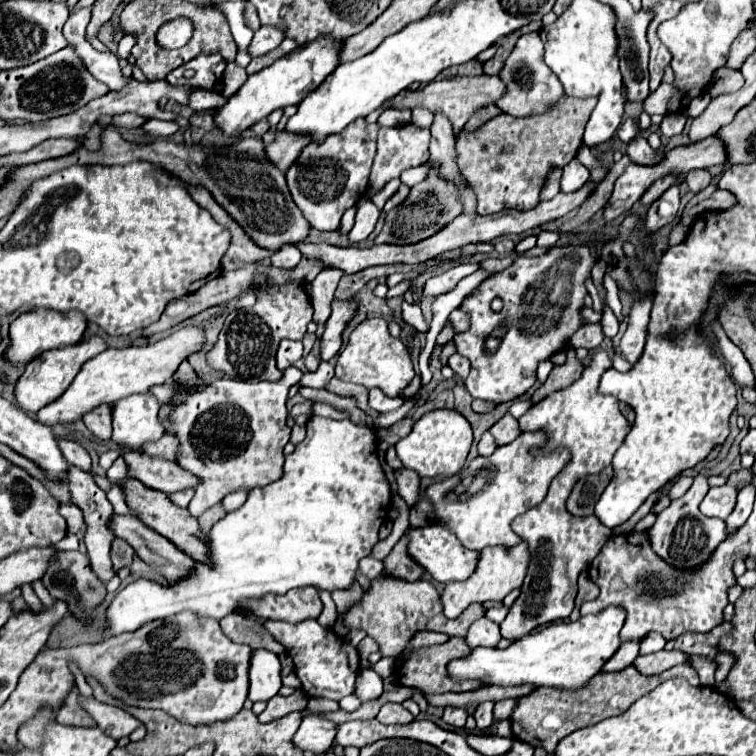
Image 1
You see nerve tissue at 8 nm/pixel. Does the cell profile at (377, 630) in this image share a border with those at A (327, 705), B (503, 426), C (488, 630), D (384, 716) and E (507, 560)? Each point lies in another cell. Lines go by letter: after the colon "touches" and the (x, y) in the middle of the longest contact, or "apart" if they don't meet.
A: apart
B: apart
C: touches (471, 624)
D: apart
E: touches (458, 615)

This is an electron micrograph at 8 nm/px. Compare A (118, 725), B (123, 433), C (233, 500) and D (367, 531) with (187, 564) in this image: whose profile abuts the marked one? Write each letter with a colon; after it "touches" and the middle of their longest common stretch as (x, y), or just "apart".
A: apart
B: apart
C: apart
D: touches (184, 575)

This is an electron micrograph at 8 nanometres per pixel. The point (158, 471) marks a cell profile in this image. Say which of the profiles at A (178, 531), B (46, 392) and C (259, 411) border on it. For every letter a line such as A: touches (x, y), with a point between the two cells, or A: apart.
A: touches (147, 486)
B: apart
C: touches (189, 472)

